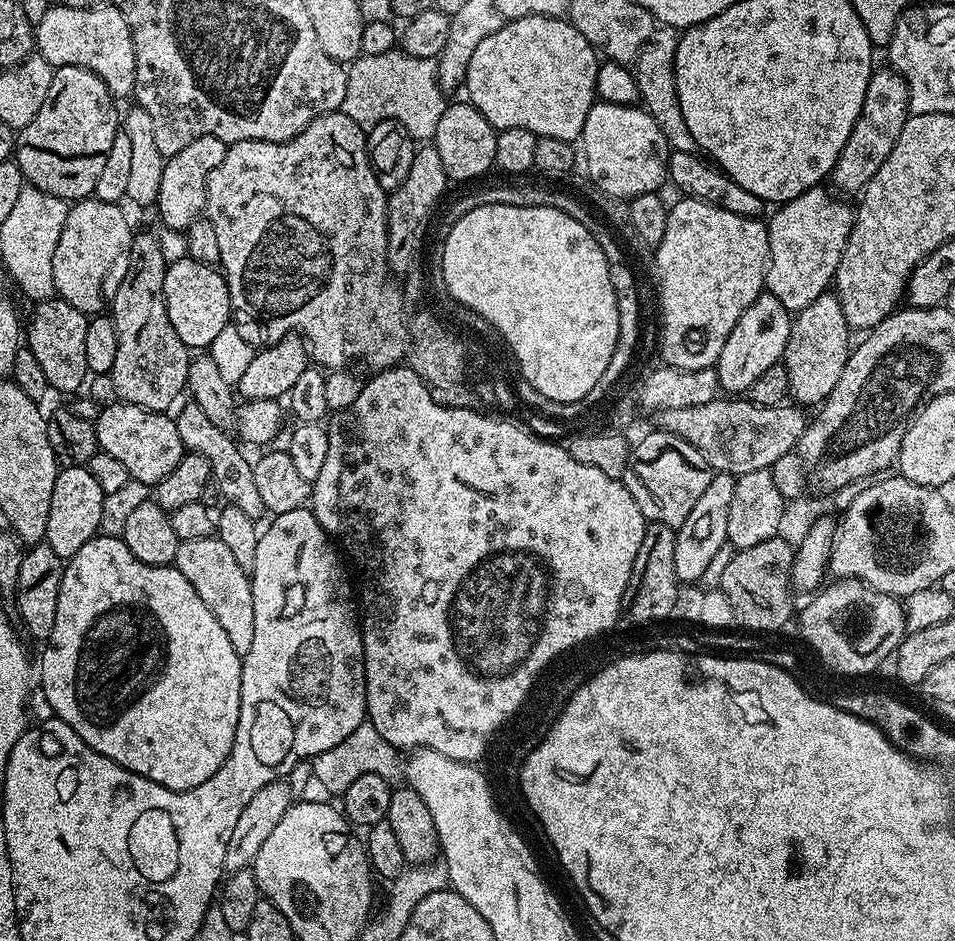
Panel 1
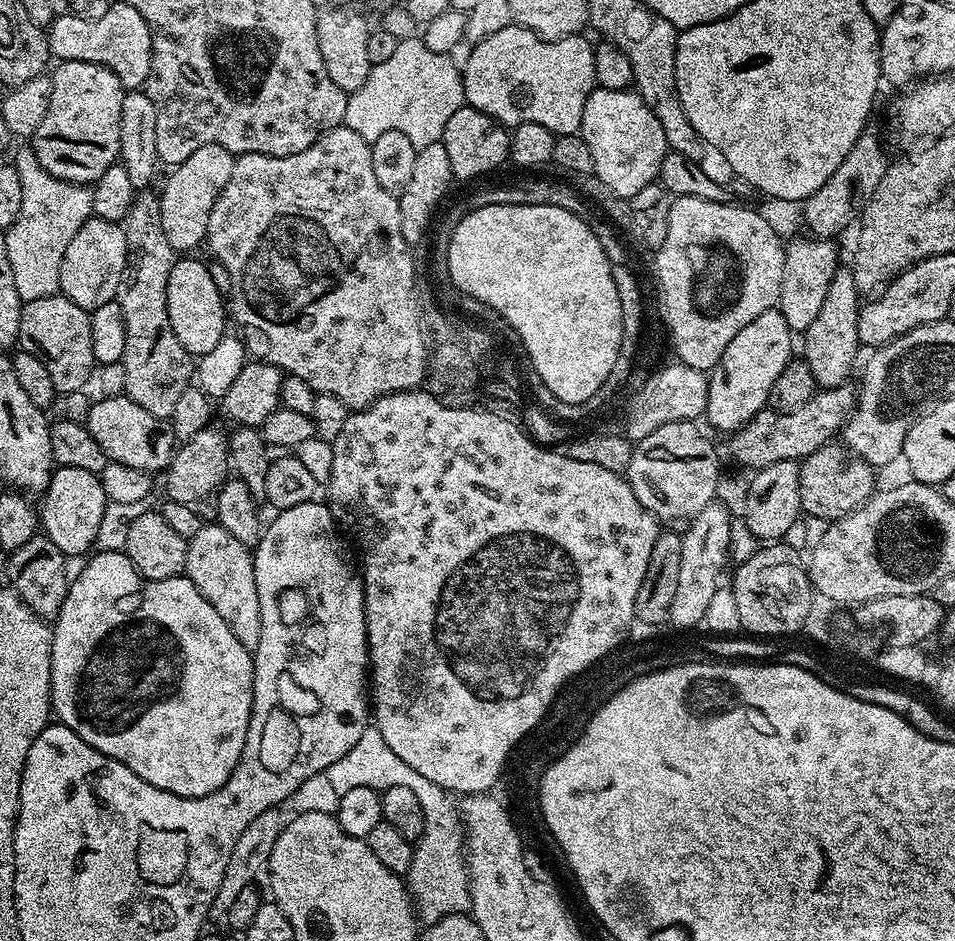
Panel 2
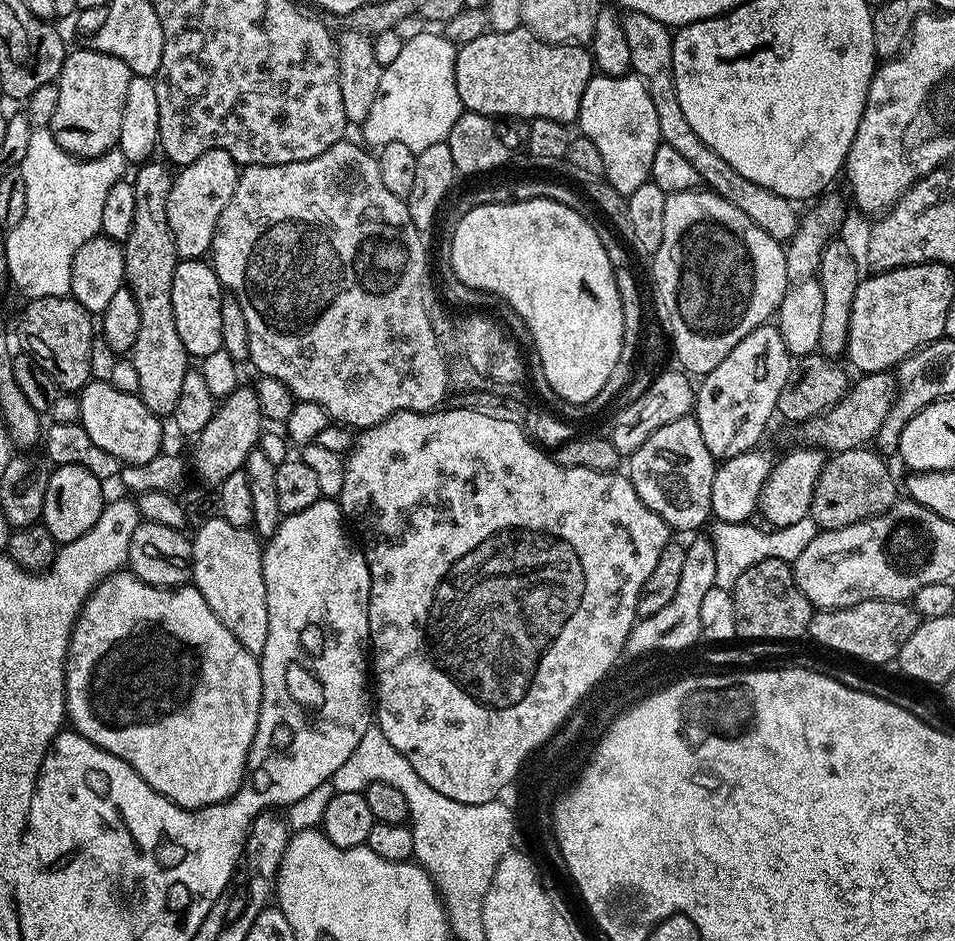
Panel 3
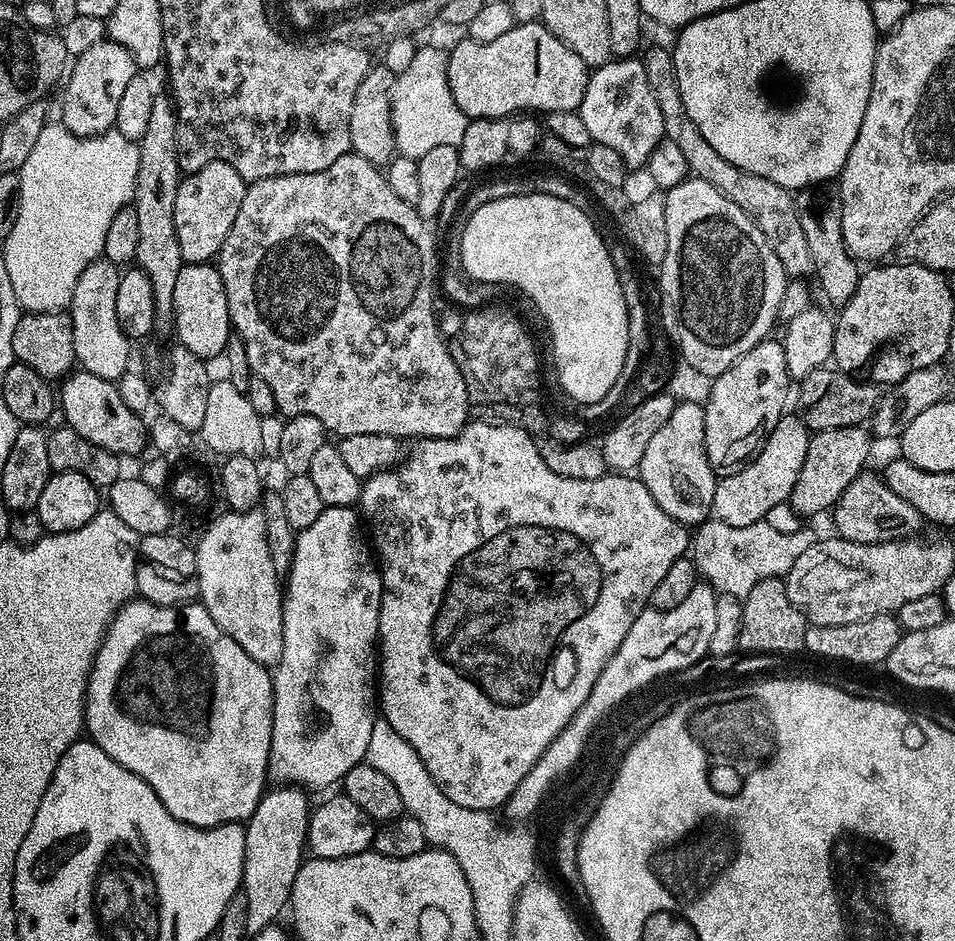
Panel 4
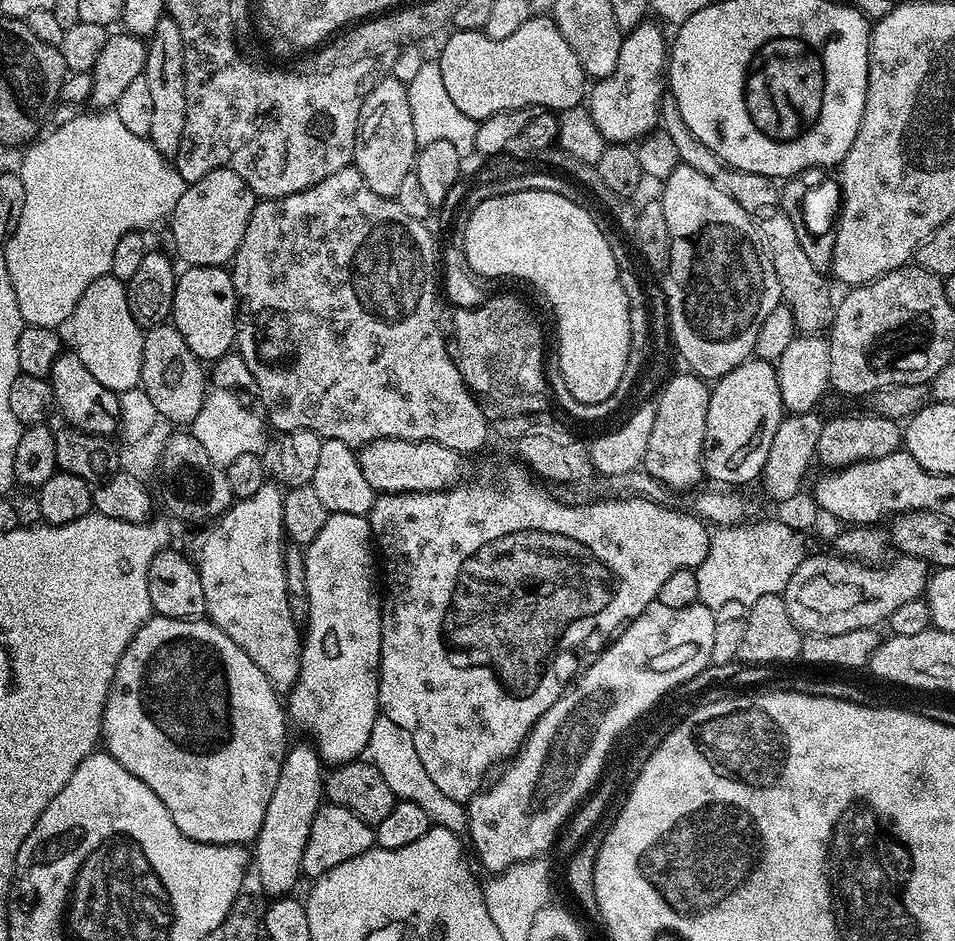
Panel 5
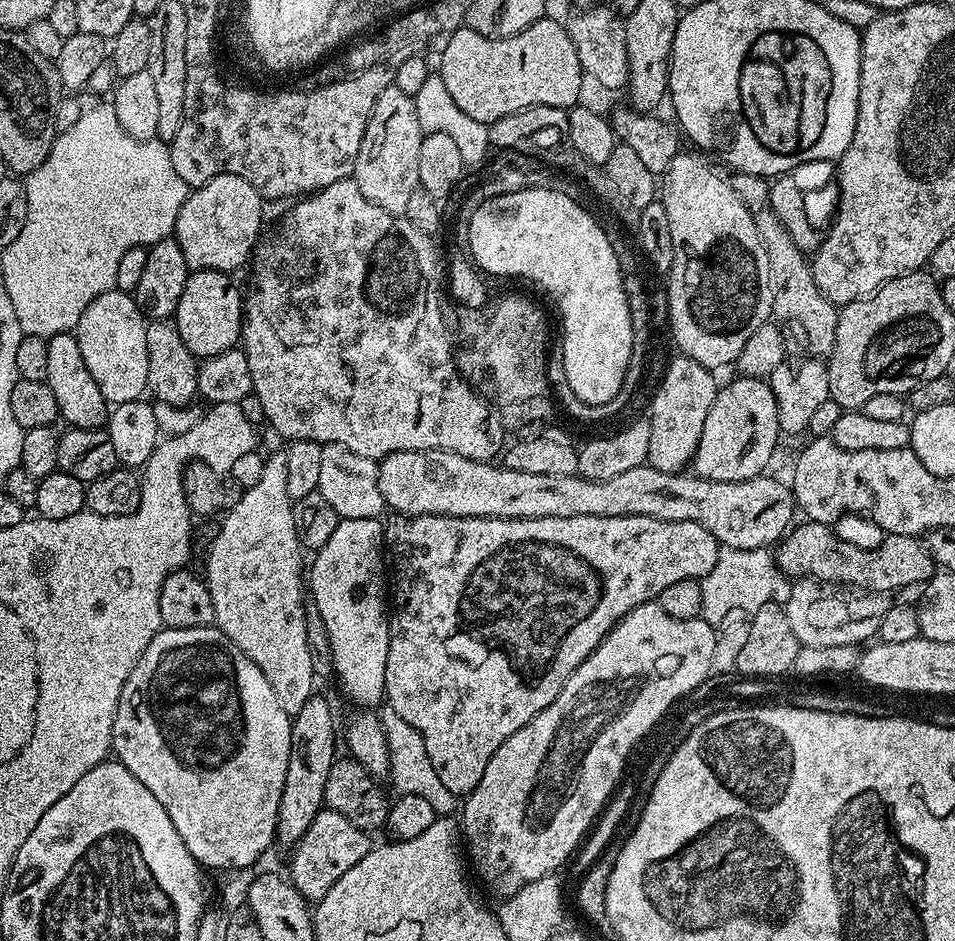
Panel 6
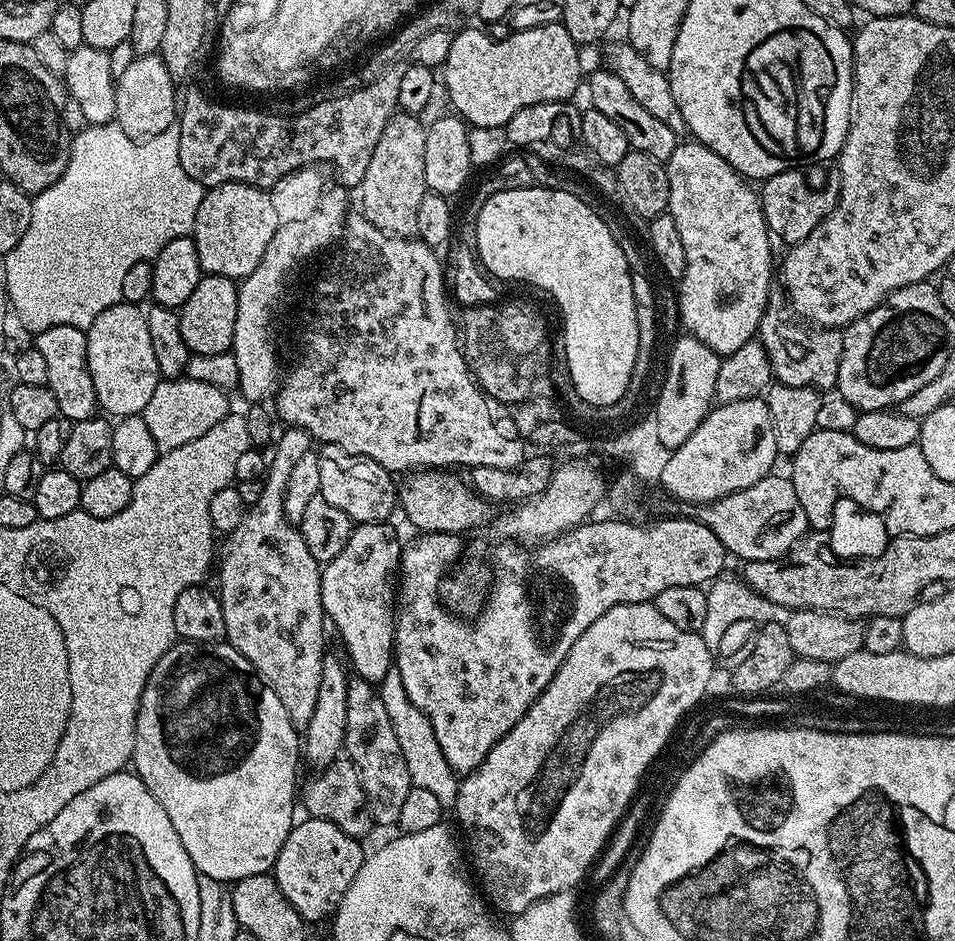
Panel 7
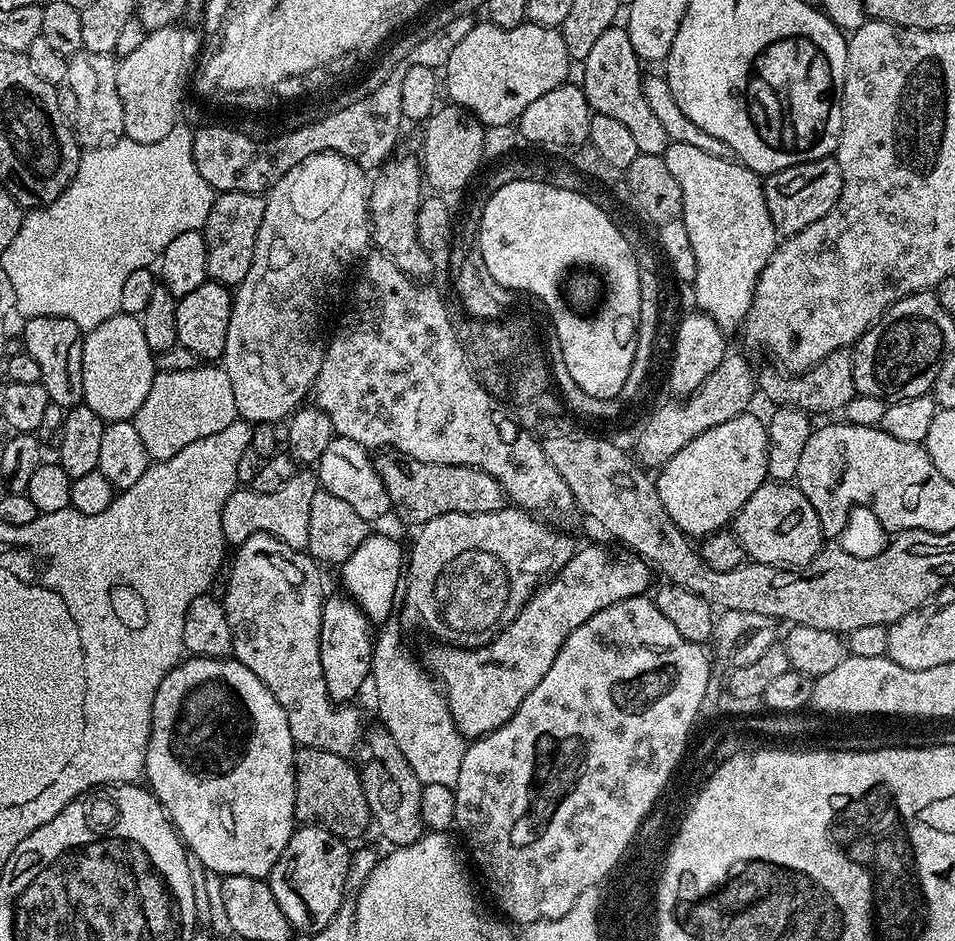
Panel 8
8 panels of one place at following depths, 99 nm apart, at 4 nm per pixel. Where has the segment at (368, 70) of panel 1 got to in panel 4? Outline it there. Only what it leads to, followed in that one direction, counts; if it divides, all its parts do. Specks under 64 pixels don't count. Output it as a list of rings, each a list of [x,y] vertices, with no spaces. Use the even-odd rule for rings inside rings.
[[[417,47],[414,60],[406,70],[402,70],[392,82],[392,136],[396,139],[395,151],[401,156],[420,160],[422,154],[434,150],[434,146],[454,146],[459,148],[462,134],[466,134],[469,116],[454,102],[448,81],[448,52],[443,48]]]

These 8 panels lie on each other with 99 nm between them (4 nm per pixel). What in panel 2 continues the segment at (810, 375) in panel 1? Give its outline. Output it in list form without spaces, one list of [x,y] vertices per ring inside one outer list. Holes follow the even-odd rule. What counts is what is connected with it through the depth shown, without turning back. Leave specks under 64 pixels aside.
[[[837,267],[830,282],[830,290],[826,290],[826,302],[822,302],[822,310],[818,310],[818,316],[814,318],[814,322],[810,322],[810,326],[802,334],[804,340],[802,359],[821,389],[837,388],[840,384],[849,383],[848,375],[851,374],[852,363],[856,360],[856,348],[861,347],[858,338],[861,307],[862,300],[856,291],[851,267]]]

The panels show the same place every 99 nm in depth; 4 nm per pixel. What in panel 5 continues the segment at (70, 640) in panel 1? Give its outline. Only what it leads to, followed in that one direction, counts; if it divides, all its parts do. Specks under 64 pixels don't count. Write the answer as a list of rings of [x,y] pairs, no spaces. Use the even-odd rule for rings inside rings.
[[[153,615],[134,634],[114,670],[104,707],[102,744],[134,778],[158,794],[182,834],[203,844],[248,846],[262,830],[270,794],[278,786],[278,774],[290,747],[288,728],[285,705],[266,674],[218,625],[207,618],[179,620]]]

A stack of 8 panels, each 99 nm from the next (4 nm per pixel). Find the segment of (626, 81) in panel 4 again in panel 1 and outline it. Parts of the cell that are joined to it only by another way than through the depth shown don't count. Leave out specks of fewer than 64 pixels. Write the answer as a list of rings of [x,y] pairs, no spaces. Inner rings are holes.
[[[597,102],[593,104],[590,114],[586,114],[586,126],[580,135],[582,148],[582,164],[588,167],[587,179],[592,181],[607,196],[624,201],[633,200],[635,196],[660,192],[668,180],[668,158],[670,149],[666,138],[662,138],[662,130],[658,130],[658,122],[650,118],[650,114],[640,106],[618,106]]]

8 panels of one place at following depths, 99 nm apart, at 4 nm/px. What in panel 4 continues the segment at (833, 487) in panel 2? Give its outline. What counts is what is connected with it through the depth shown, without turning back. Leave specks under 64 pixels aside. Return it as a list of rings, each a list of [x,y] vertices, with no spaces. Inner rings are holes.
[[[863,470],[854,478],[831,509],[830,517],[836,523],[835,535],[842,540],[862,542],[863,544],[877,544],[883,540],[897,538],[912,538],[917,535],[920,527],[925,527],[926,521],[906,498],[898,498],[894,490],[883,478],[883,475]]]

